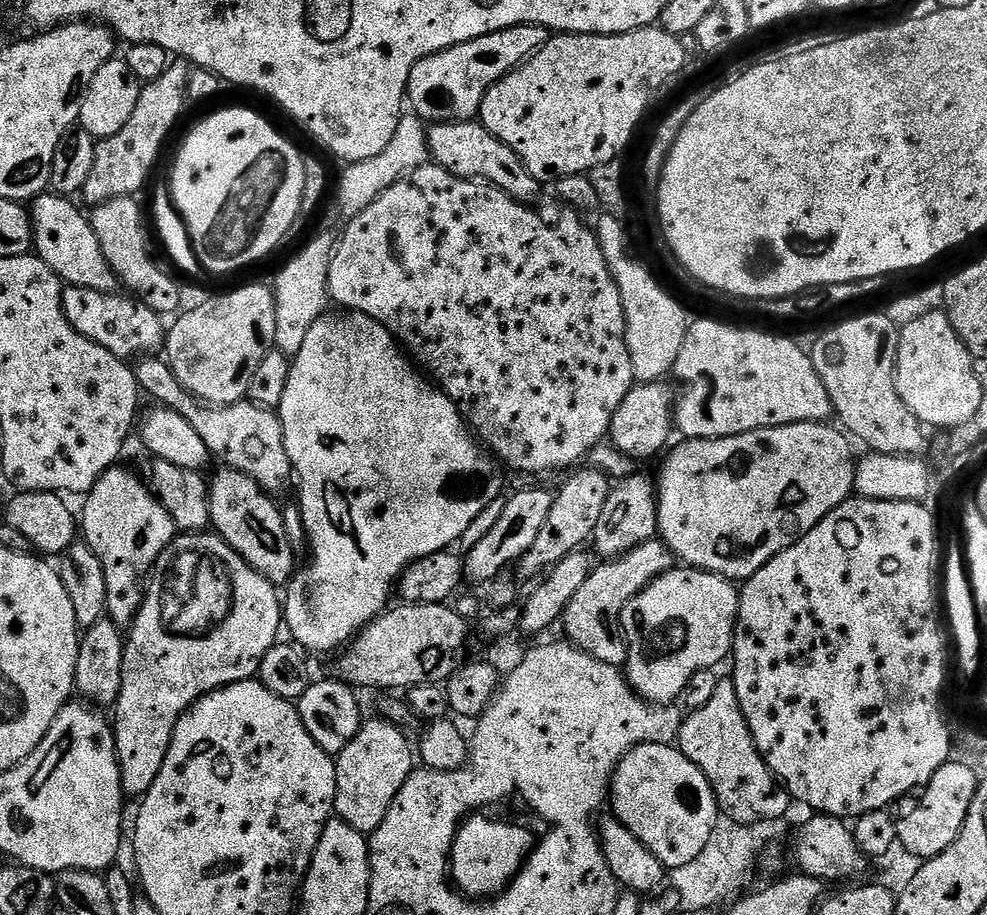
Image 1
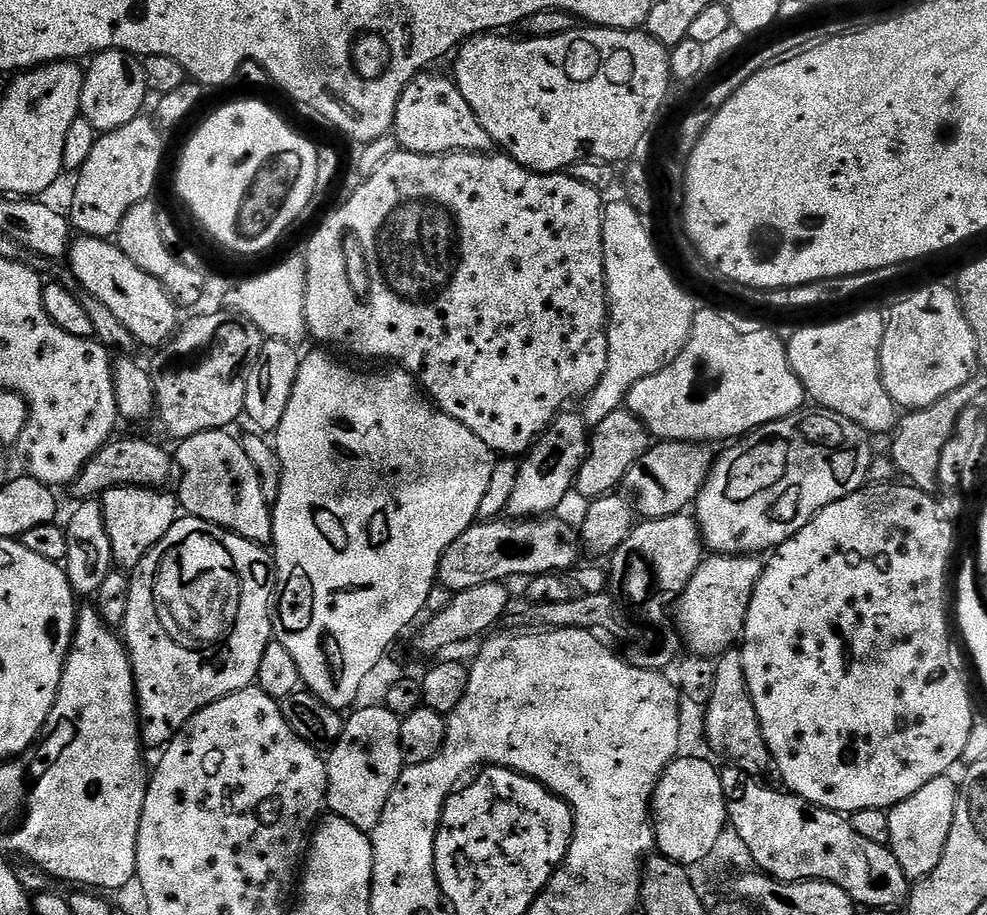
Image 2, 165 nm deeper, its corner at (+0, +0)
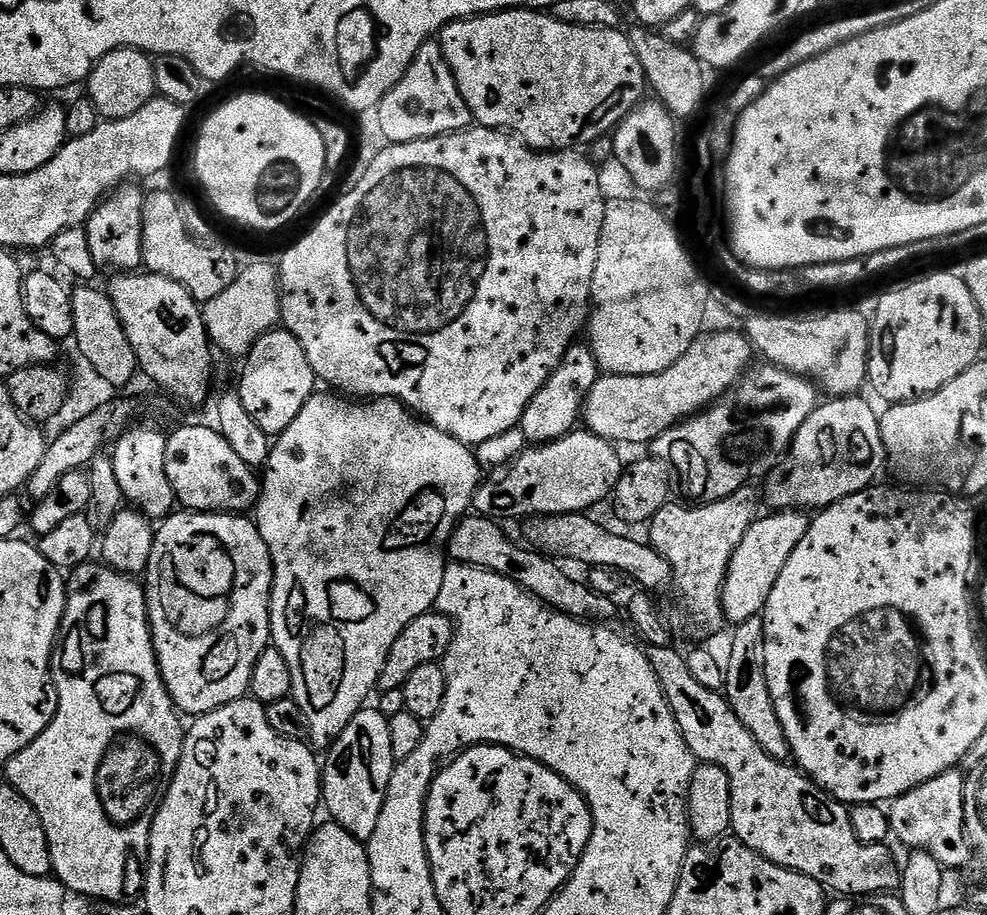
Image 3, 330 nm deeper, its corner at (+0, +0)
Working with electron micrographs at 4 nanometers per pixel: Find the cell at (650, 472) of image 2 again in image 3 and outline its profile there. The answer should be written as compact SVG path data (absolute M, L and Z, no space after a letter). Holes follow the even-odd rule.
M767 362L758 364L749 367L739 382L716 403L709 404L703 412L688 417L681 424L675 424L654 441L655 447L668 451L667 459L670 461L671 471L678 477L678 488L689 496L689 501L713 504L716 500L725 500L727 496L737 495L744 490L751 482L752 475L767 477L788 455L792 439L798 434L802 422L806 422L806 418L810 418L810 414L818 406L818 388L811 379L795 376L785 368L777 368Z

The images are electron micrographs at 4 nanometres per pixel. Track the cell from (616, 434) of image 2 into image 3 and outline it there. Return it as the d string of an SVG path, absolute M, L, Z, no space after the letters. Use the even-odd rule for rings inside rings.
M573 430L567 432L562 438L550 440L539 446L525 448L523 454L514 458L511 464L497 468L492 476L483 481L476 489L476 497L472 500L472 508L481 516L487 516L497 522L516 520L519 516L539 518L542 516L565 516L571 512L587 513L588 508L600 504L604 499L611 497L620 480L622 463L617 445L611 440L602 438L598 434L587 430Z

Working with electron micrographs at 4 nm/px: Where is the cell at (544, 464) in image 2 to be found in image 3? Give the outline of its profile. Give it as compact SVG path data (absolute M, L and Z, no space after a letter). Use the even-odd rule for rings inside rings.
M577 342L568 348L564 357L558 362L554 374L550 374L542 390L538 390L534 398L530 398L530 406L526 406L522 414L518 426L524 431L528 441L542 445L573 431L581 423L586 398L601 375L598 362L587 343Z

